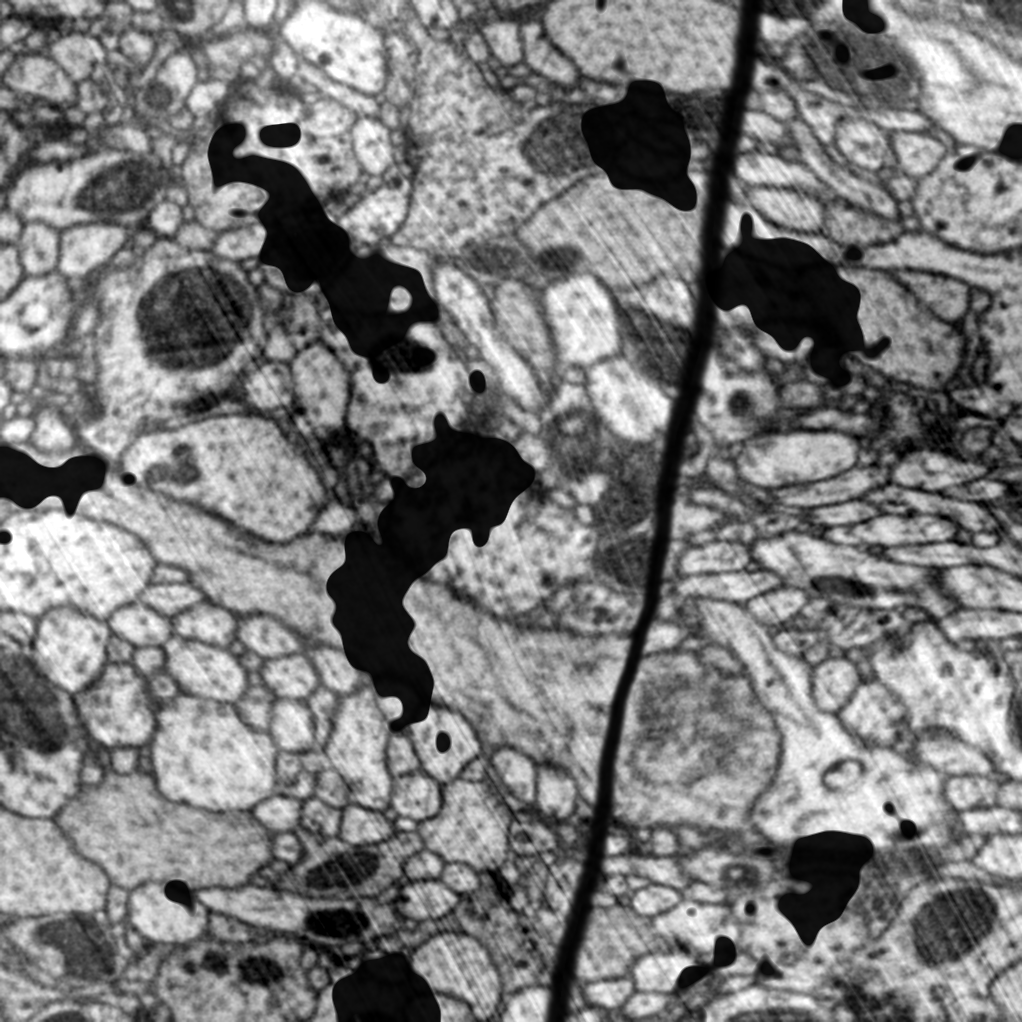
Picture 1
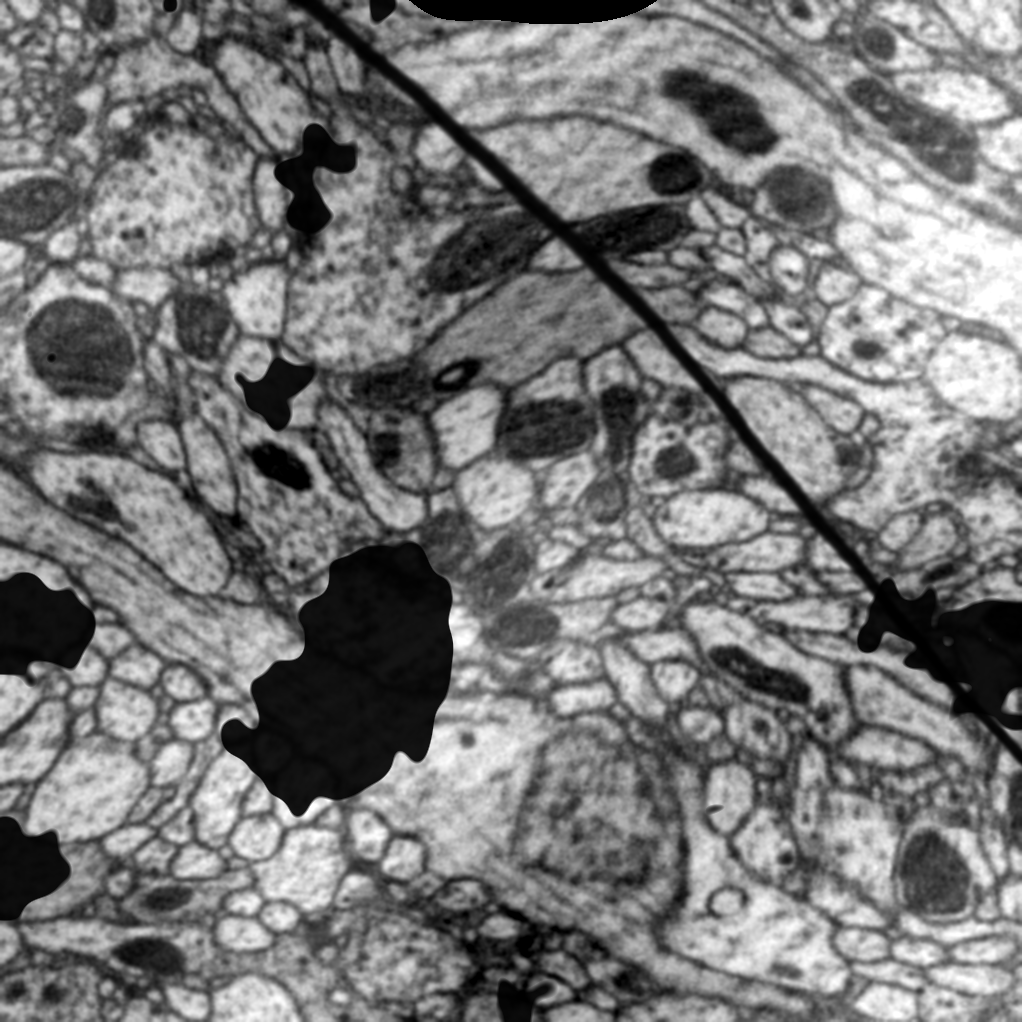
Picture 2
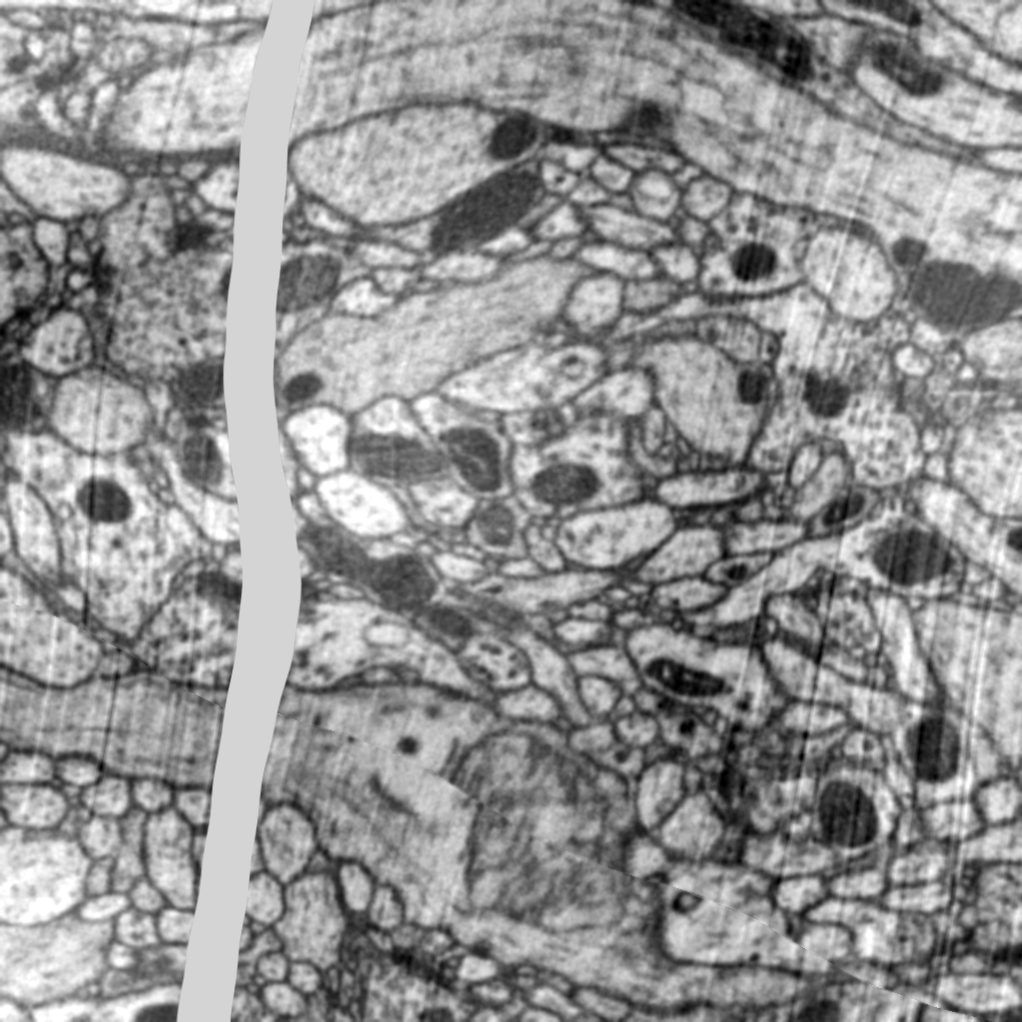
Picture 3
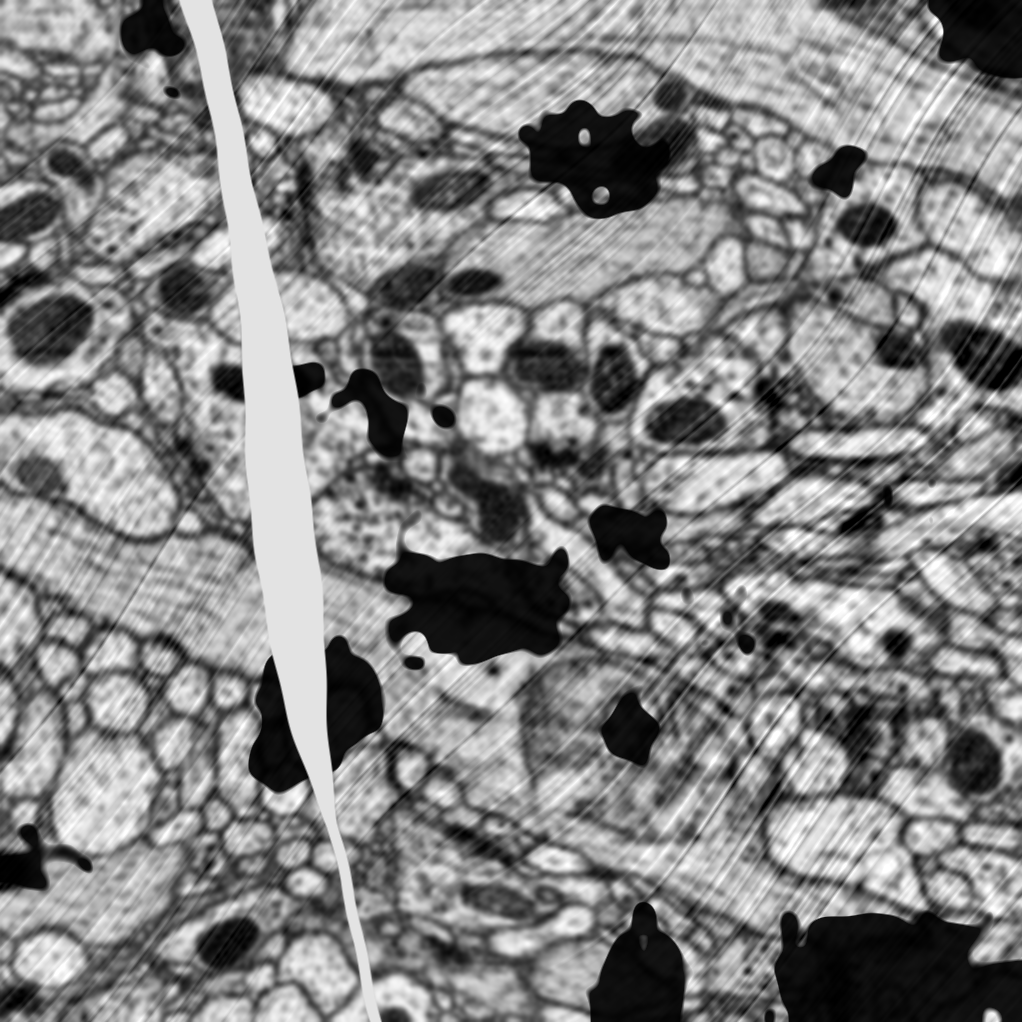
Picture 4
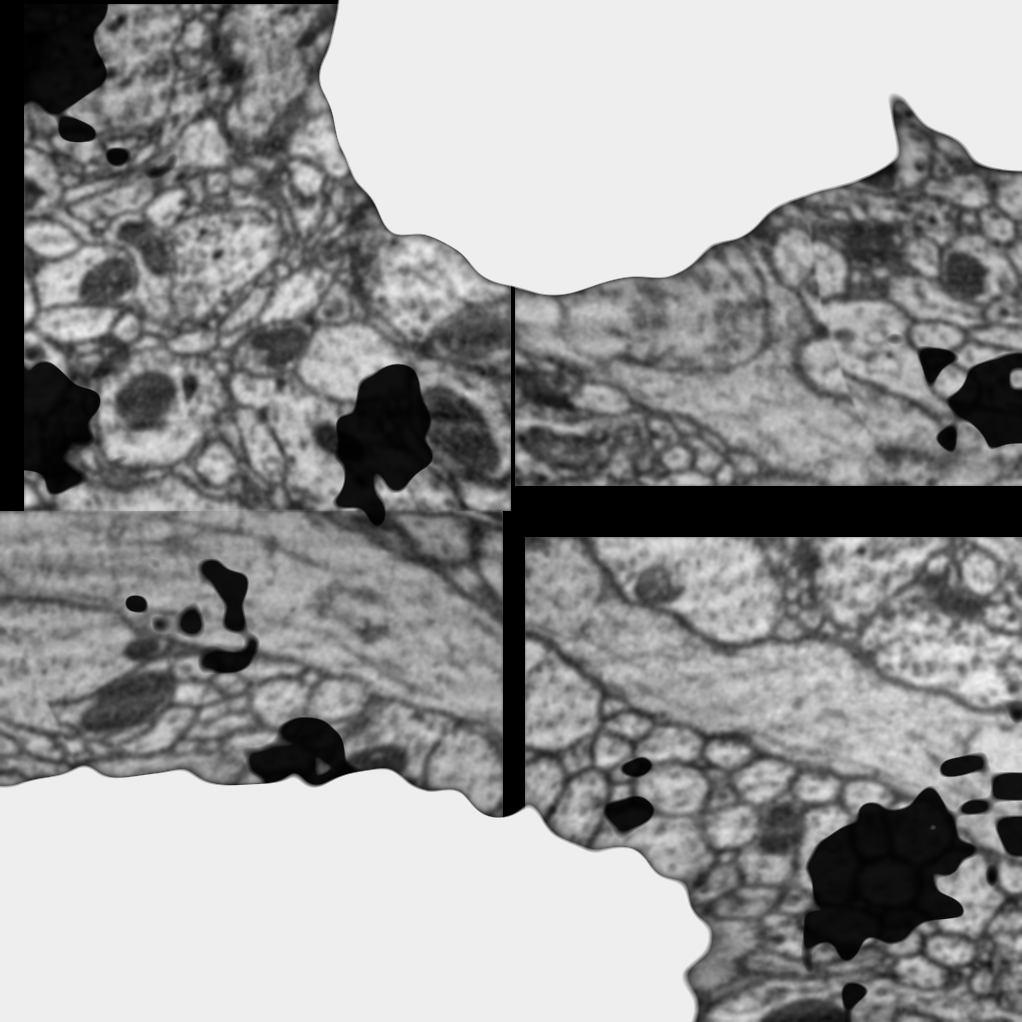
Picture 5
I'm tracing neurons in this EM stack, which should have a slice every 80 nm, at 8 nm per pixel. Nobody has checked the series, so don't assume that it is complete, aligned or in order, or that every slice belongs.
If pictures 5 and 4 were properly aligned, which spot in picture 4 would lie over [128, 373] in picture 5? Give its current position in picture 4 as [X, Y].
[35, 301]

